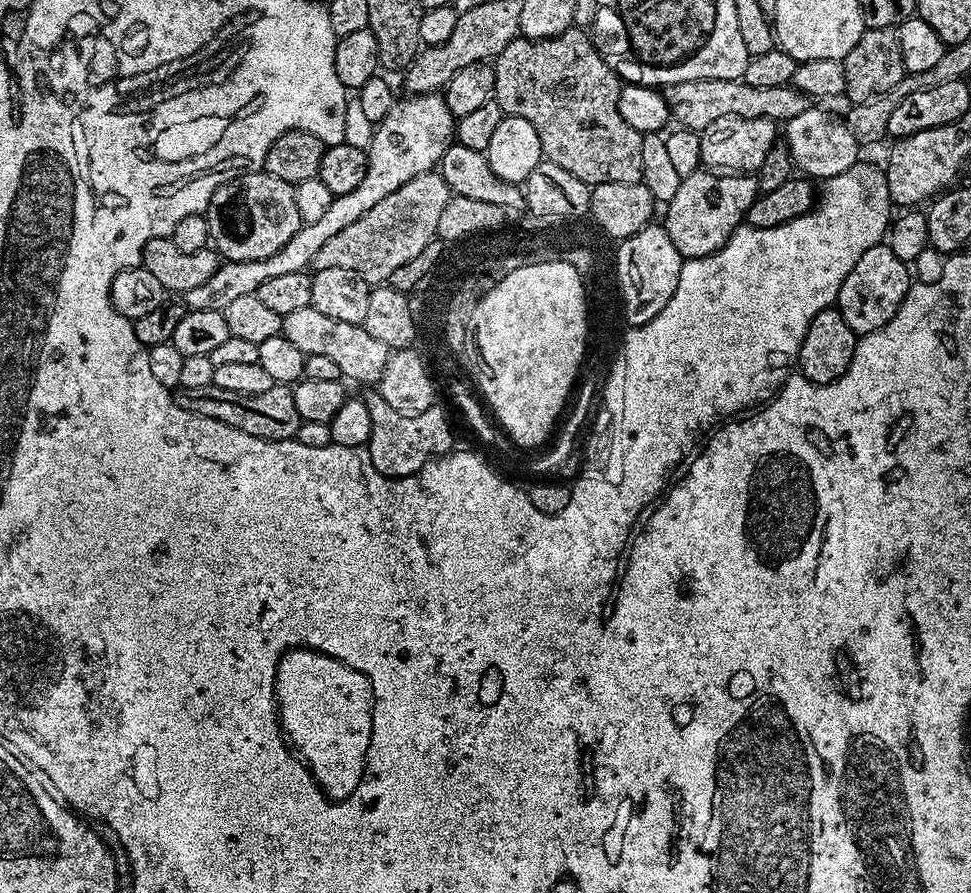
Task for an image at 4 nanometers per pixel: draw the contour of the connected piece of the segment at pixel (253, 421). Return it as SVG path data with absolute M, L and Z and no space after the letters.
M272 383L270 390L265 390L263 394L233 394L231 390L222 390L211 384L202 386L198 390L183 390L179 395L175 397L178 406L194 414L226 422L226 426L234 426L246 434L254 434L254 438L291 440L302 423L294 403L294 394L287 384Z

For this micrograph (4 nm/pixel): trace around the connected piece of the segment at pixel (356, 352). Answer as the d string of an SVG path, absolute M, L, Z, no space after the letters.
M302 306L302 310L294 310L283 316L282 334L294 346L298 346L298 350L302 350L305 357L322 354L326 358L334 358L334 363L338 365L341 377L345 381L353 380L356 384L376 386L382 378L382 370L386 370L386 362L390 355L386 342L378 342L373 336L366 334L363 324L338 322L338 318L321 314L312 306Z

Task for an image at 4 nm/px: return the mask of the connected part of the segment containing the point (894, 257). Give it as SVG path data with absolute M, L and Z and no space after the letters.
M887 242L870 245L853 262L852 269L845 274L844 281L840 284L840 293L834 301L835 307L842 314L842 318L846 318L852 332L857 334L873 332L886 326L886 322L894 318L910 287L908 271L909 265L901 262L898 254L890 250Z

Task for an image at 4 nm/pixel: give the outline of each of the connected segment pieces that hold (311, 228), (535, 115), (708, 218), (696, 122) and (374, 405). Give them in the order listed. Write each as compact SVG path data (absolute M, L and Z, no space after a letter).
M421 92L408 94L405 97L405 100L397 99L392 105L390 114L386 114L384 121L375 125L372 144L366 150L368 154L366 178L362 178L358 190L333 198L330 202L330 210L326 210L324 217L318 218L318 222L301 224L294 234L294 238L290 238L290 242L286 242L286 246L282 246L282 250L278 250L278 254L254 262L229 260L221 263L220 268L214 270L214 274L210 274L210 278L206 278L206 282L202 282L202 286L194 286L194 290L183 293L182 303L185 309L223 312L226 306L230 306L230 302L234 302L234 298L251 296L256 293L258 286L262 286L262 282L266 282L266 278L274 278L278 274L291 274L294 270L305 271L311 265L314 254L318 254L318 250L322 250L322 246L329 238L334 238L334 234L346 230L346 226L350 226L350 222L358 222L358 218L362 218L362 214L366 214L366 210L371 210L375 204L382 202L382 198L386 198L386 194L394 194L394 190L398 190L398 186L410 182L410 178L423 172L433 171L439 165L442 154L447 150L449 144L453 143L456 120L443 95L435 92Z
M573 26L562 34L545 40L526 40L523 38L512 40L510 46L506 46L506 50L502 50L502 54L495 57L494 67L496 69L496 94L494 97L496 105L500 107L500 111L504 116L526 118L526 122L530 122L530 126L534 126L534 130L538 130L538 142L542 142L544 159L562 166L562 170L570 170L570 174L574 174L574 178L582 178L582 182L586 182L590 186L605 184L606 182L641 183L642 142L644 136L638 130L634 130L634 126L627 124L622 118L622 114L618 114L618 94L622 87L622 81L613 68L600 56L593 37L585 29Z
M701 170L683 177L678 194L667 201L668 213L662 217L666 234L670 234L670 242L674 242L674 250L678 250L684 260L714 254L745 223L750 206L759 195L760 181L752 174Z
M741 78L738 80L695 80L667 85L663 89L668 103L671 119L681 128L690 128L693 132L703 132L710 122L718 118L737 116L738 118L770 118L777 122L786 122L798 118L802 110L810 106L810 97L796 91L795 88L782 86L750 86Z
M368 390L363 393L362 399L370 412L370 436L366 445L370 454L370 462L374 462L374 470L383 476L399 478L401 476L412 476L426 462L430 462L437 456L445 456L453 451L452 428L448 425L448 416L440 409L433 406L422 410L422 414L407 416L398 414L398 410L392 409L387 402L381 398L379 391Z

